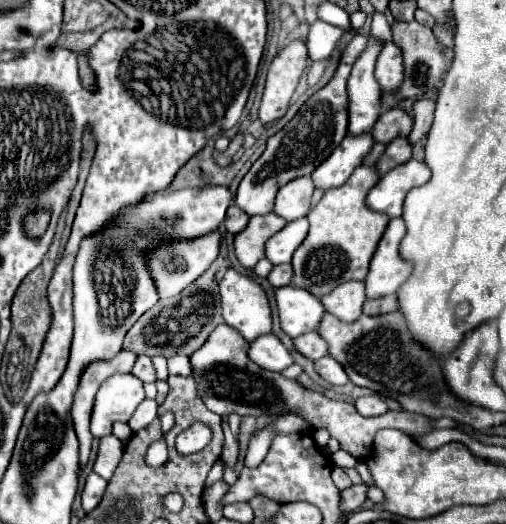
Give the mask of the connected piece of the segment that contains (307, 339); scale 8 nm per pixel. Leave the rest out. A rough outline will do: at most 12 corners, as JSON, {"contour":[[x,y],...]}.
{"contour":[[318,332],[302,334],[296,348],[310,360],[328,356],[328,344]]}

